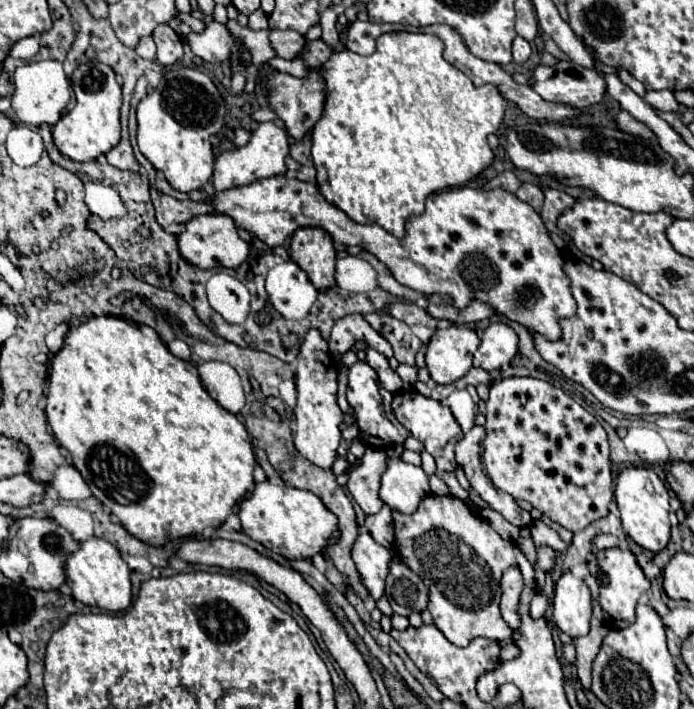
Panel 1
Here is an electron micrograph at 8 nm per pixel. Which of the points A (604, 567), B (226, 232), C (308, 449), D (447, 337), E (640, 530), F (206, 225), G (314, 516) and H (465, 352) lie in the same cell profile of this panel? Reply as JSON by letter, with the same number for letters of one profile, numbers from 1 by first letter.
{"A":1,"B":2,"C":3,"D":4,"E":5,"F":2,"G":6,"H":4}

